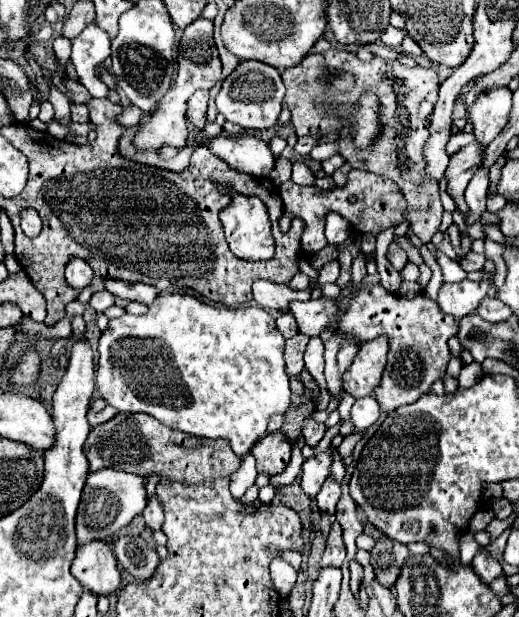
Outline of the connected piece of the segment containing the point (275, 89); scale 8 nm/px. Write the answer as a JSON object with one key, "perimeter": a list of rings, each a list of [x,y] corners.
{"perimeter":[[[242,60],[240,66],[224,80],[216,96],[216,108],[228,122],[238,124],[244,130],[268,130],[280,116],[282,96],[284,84],[276,68],[270,68],[258,60]]]}

